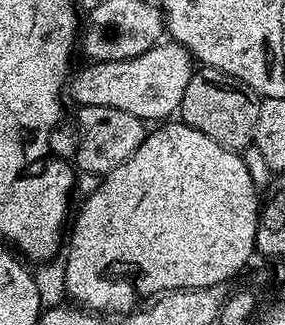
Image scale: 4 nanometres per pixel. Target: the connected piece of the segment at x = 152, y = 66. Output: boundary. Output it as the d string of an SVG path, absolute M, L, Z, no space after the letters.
M163 40L148 48L148 52L140 52L140 56L132 56L128 60L91 61L86 65L90 66L83 70L75 69L68 79L69 101L71 98L78 106L120 108L120 112L132 112L132 116L150 124L169 119L177 111L184 88L196 69L190 53L173 40Z

